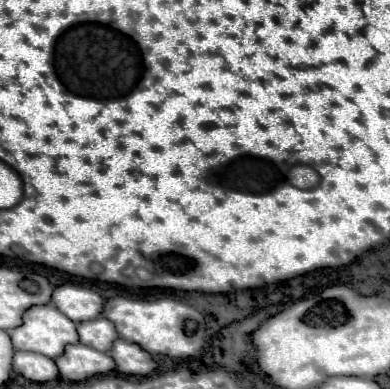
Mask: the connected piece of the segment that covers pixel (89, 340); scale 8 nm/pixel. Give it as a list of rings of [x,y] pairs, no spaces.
[[[95,318],[89,322],[79,322],[77,324],[77,334],[79,334],[79,342],[85,346],[91,346],[99,352],[109,352],[111,344],[117,338],[117,330],[113,326],[113,322],[109,322],[107,318]]]

